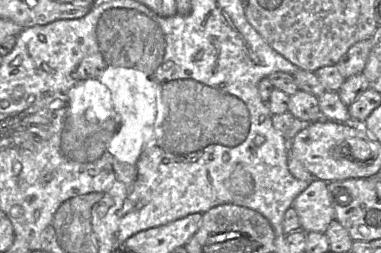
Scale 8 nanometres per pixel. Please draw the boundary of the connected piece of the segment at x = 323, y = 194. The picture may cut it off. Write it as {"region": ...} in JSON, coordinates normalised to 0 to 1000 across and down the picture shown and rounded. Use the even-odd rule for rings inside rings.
{"region":[[[824,708],[769,794],[790,905],[808,917],[853,921],[877,870],[877,826],[861,755],[861,719]]]}

